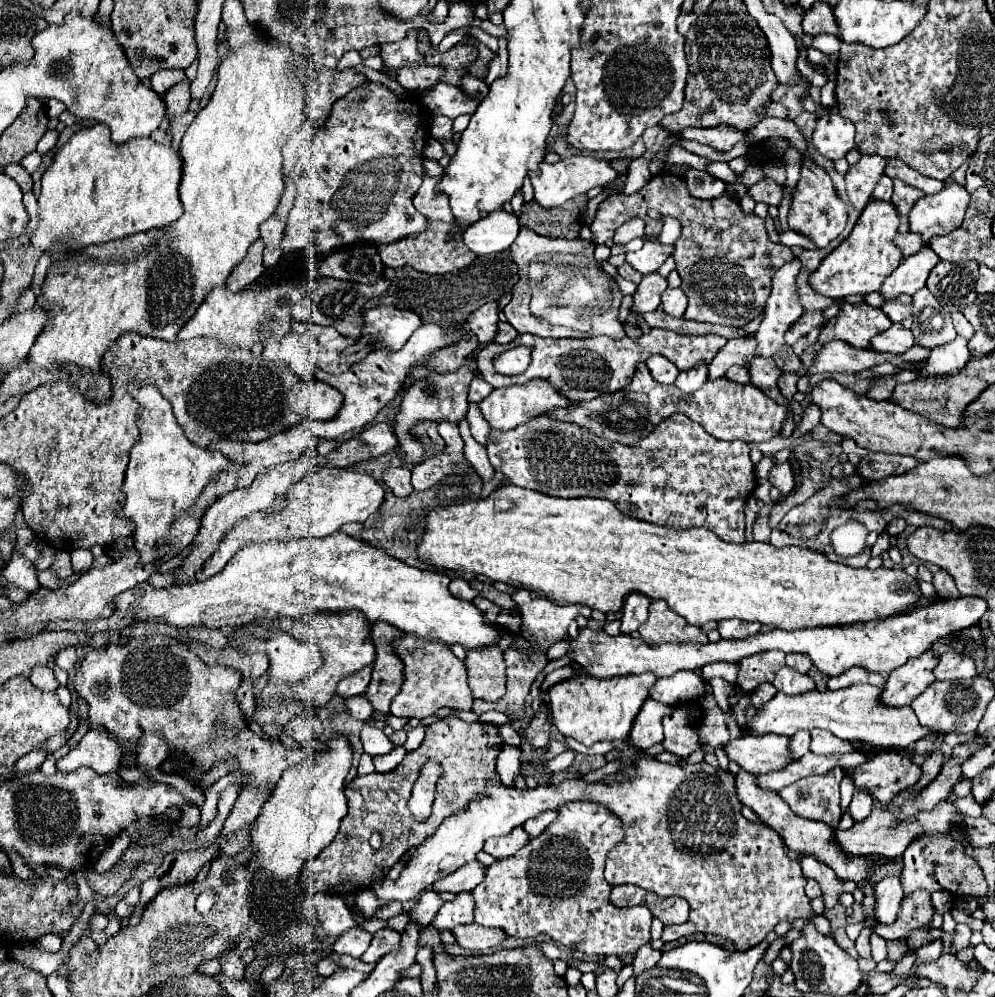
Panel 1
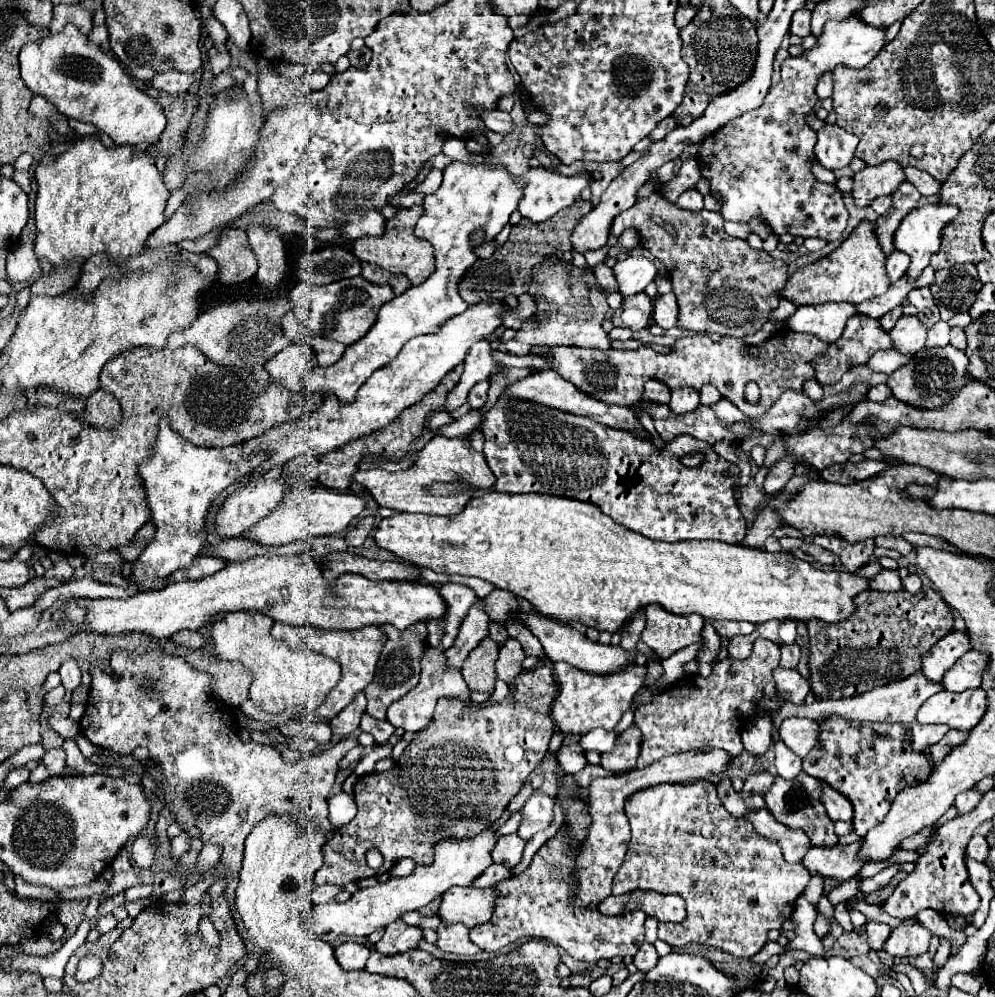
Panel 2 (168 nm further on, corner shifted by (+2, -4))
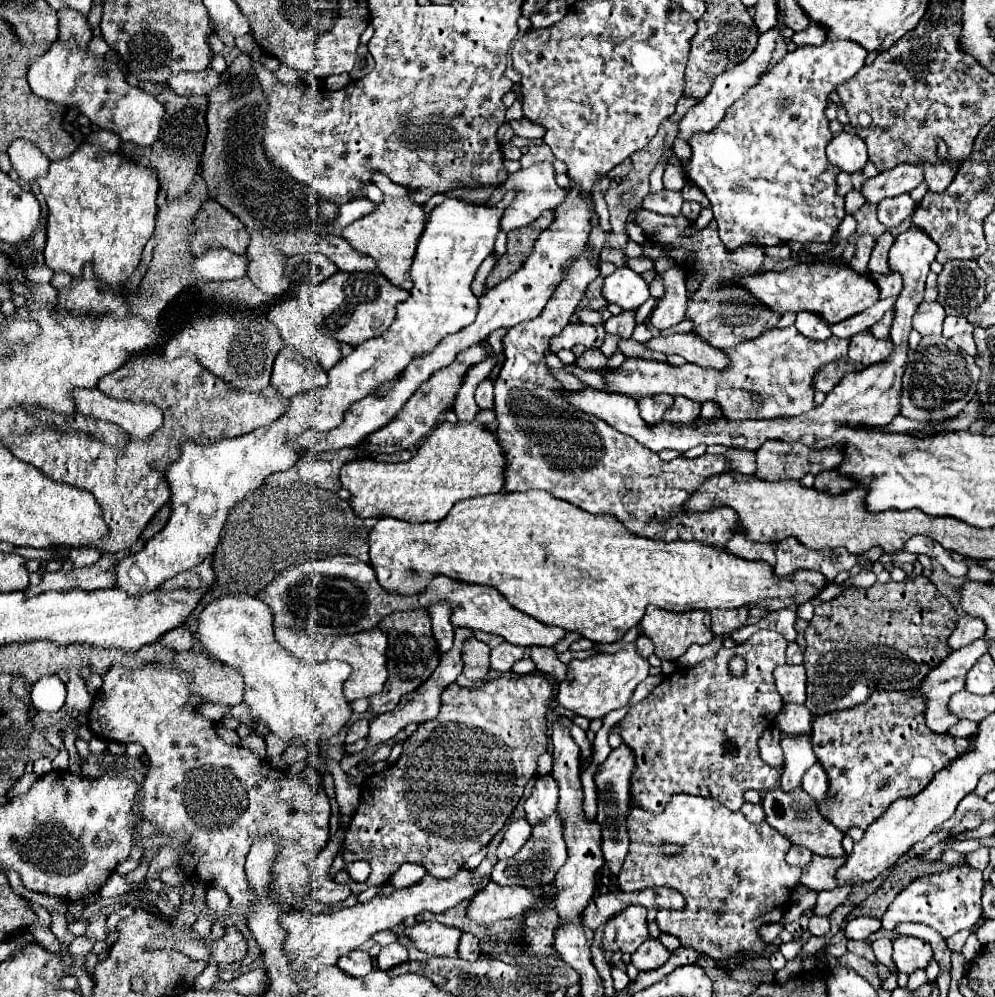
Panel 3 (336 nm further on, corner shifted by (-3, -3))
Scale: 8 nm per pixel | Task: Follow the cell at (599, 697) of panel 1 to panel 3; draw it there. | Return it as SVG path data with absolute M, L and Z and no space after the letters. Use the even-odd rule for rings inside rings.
M632 642L616 654L596 654L586 660L570 660L566 678L558 684L556 700L562 708L572 710L574 714L588 720L604 718L608 712L628 704L636 686L648 676L648 670L650 664L642 656L638 656Z

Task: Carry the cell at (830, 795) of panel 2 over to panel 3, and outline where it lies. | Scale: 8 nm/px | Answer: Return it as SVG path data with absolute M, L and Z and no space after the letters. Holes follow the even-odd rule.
M816 762L804 776L802 776L802 788L816 800L816 802L824 802L828 800L828 792L830 792L830 786L828 786L828 780L826 780L826 772L824 768Z

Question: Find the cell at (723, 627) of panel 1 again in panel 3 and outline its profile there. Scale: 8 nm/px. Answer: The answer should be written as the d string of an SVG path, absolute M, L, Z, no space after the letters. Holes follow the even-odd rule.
M718 610L710 612L710 630L718 636L730 636L732 630L742 628L748 622L748 610Z

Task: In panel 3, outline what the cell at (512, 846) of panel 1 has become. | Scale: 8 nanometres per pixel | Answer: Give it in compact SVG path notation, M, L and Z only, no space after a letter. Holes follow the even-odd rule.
M514 820L508 826L508 830L506 830L506 834L498 846L498 852L496 852L498 860L512 858L522 848L522 844L526 844L526 840L530 838L530 832L532 832L532 828L526 820Z

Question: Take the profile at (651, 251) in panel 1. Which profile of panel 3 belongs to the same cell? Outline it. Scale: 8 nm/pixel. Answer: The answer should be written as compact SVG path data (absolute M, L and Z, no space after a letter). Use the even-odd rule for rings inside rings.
M630 266L618 268L614 274L610 274L604 282L604 298L608 302L616 302L624 310L638 308L650 298L650 290L642 274L634 272Z

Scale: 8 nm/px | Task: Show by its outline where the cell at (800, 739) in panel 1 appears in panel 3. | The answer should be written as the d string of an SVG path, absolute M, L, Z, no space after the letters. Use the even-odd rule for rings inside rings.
M784 736L780 746L784 750L784 772L780 788L784 792L790 792L792 788L798 788L802 784L802 774L816 762L816 756L806 736Z

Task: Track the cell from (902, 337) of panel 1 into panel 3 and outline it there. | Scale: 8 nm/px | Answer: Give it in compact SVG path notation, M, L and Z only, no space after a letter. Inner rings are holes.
M922 302L914 314L914 330L918 330L922 336L930 334L942 334L942 322L946 314L944 308L938 302Z

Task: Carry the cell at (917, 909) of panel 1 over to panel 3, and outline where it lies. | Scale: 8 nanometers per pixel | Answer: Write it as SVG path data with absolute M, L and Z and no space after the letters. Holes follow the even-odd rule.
M898 936L894 940L894 964L898 972L912 974L916 968L926 968L932 958L928 942L914 936Z

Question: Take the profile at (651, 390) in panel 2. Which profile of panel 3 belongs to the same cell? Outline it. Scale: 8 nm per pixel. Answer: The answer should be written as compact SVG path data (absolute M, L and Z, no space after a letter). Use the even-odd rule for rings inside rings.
M658 394L658 396L646 396L646 400L638 400L638 408L640 408L640 416L648 422L648 424L656 424L662 420L662 414L670 408L672 404L672 396L666 394Z

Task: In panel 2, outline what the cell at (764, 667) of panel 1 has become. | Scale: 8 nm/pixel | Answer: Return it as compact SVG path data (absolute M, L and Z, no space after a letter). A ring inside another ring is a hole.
M757 637L747 659L725 657L713 665L713 673L709 677L687 675L673 683L671 689L653 695L649 703L639 705L633 719L637 729L641 729L641 753L637 767L649 767L663 755L693 751L697 747L717 747L729 753L731 761L737 759L743 753L743 719L771 713L777 705L781 705L771 675L775 667L779 667L779 645Z

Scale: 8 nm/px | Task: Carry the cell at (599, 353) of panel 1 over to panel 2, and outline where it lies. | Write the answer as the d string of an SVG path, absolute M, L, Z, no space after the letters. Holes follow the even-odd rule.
M777 331L767 341L759 345L745 345L743 339L721 337L721 343L711 341L707 335L693 335L677 339L671 353L657 353L647 345L635 351L617 349L581 349L581 347L549 347L551 353L545 355L553 363L553 371L577 385L583 393L599 399L603 403L617 403L633 407L641 401L645 381L663 381L669 389L693 387L699 391L703 385L713 385L719 389L721 397L735 403L747 417L761 417L787 389L803 391L803 383L813 379L813 359L825 353L827 343L809 333ZM755 381L761 389L761 401L751 405L743 399L745 385Z

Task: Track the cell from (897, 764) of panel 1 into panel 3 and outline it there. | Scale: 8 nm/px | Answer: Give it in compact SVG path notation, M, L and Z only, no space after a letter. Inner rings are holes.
M906 690L906 692L874 692L874 696L870 696L870 700L866 700L864 704L860 706L854 706L850 710L836 710L836 712L830 712L830 714L824 714L824 716L816 716L814 718L814 732L812 732L812 750L818 758L818 762L822 764L822 768L826 770L828 774L828 782L830 782L830 794L832 798L828 802L822 802L818 804L822 816L826 820L830 820L832 824L836 824L838 830L846 832L850 826L858 826L862 830L866 830L878 816L882 816L886 812L886 808L898 800L898 798L904 798L904 796L914 796L918 792L922 792L926 788L926 784L930 784L930 780L934 778L936 772L940 772L942 768L946 768L946 764L950 764L950 760L954 760L954 756L960 756L962 752L966 752L966 748L970 748L970 740L960 740L960 738L952 738L950 734L936 734L936 732L930 732L924 724L924 708L922 708L922 696L916 692L916 690Z

